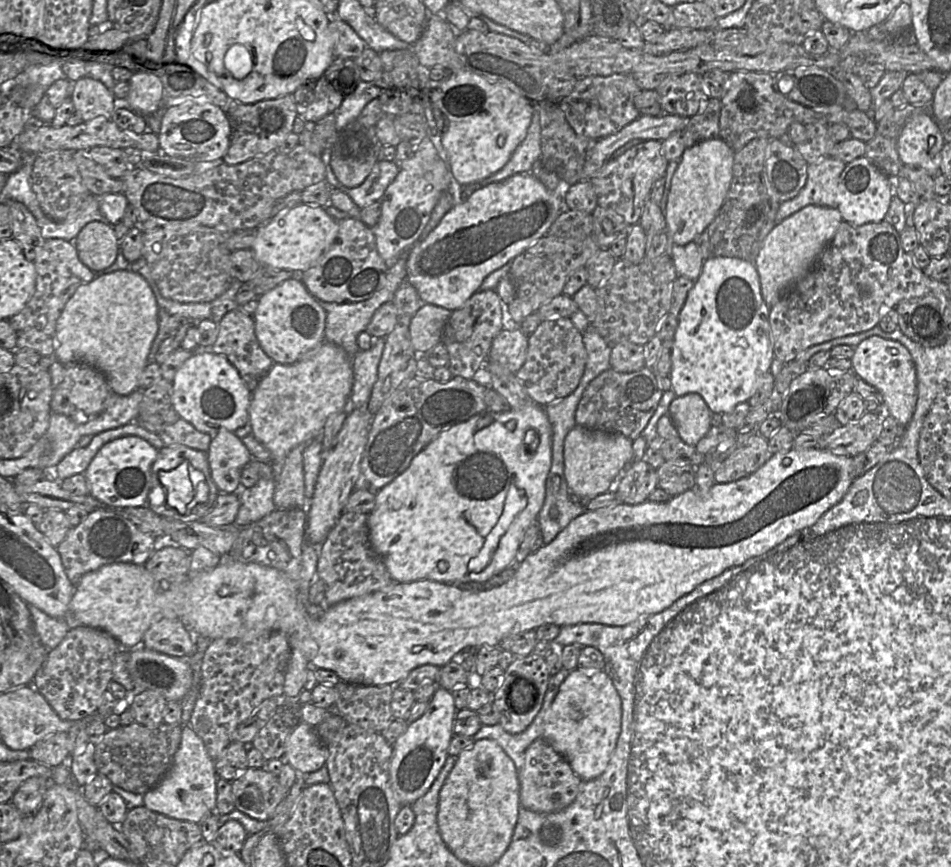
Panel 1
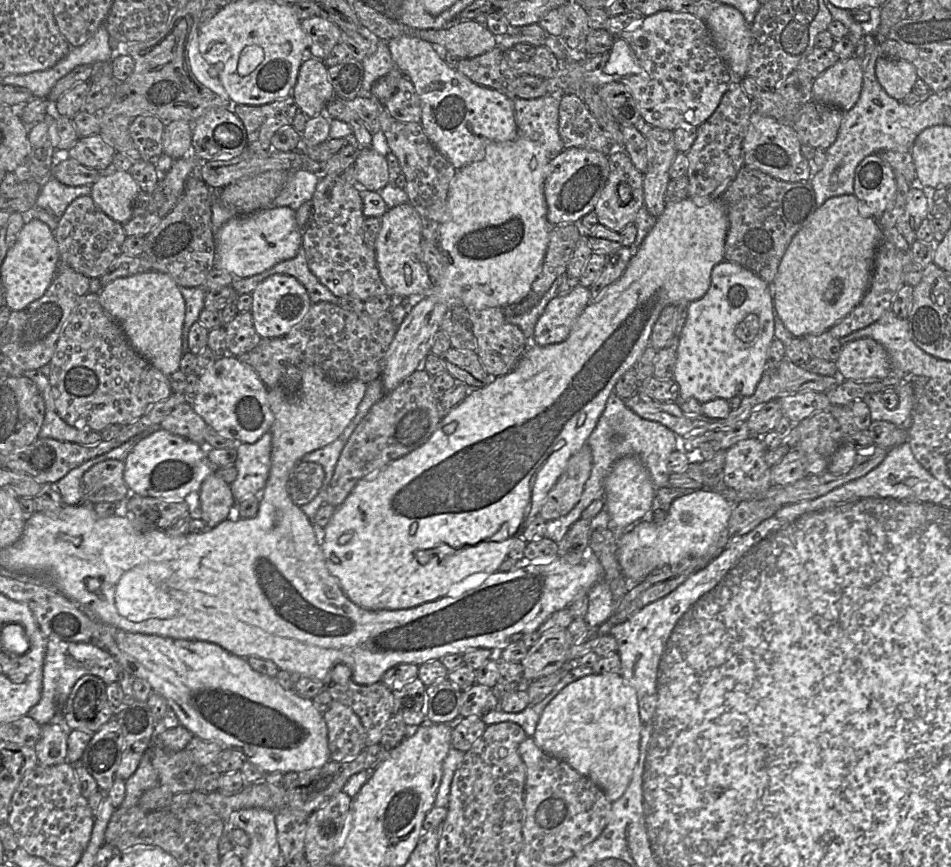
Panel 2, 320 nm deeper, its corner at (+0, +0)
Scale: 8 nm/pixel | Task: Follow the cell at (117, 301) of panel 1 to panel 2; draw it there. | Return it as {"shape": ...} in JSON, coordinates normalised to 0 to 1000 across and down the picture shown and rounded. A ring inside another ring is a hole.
{"shape":[[[155,313],[119,323],[105,334],[107,354],[127,375],[138,399],[175,434],[188,426],[195,347],[186,326],[166,313]]]}

